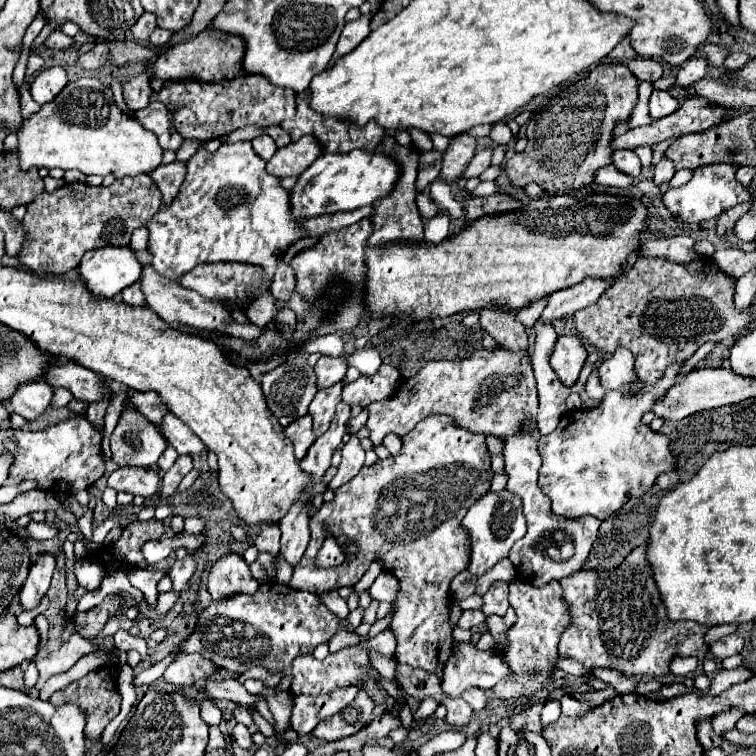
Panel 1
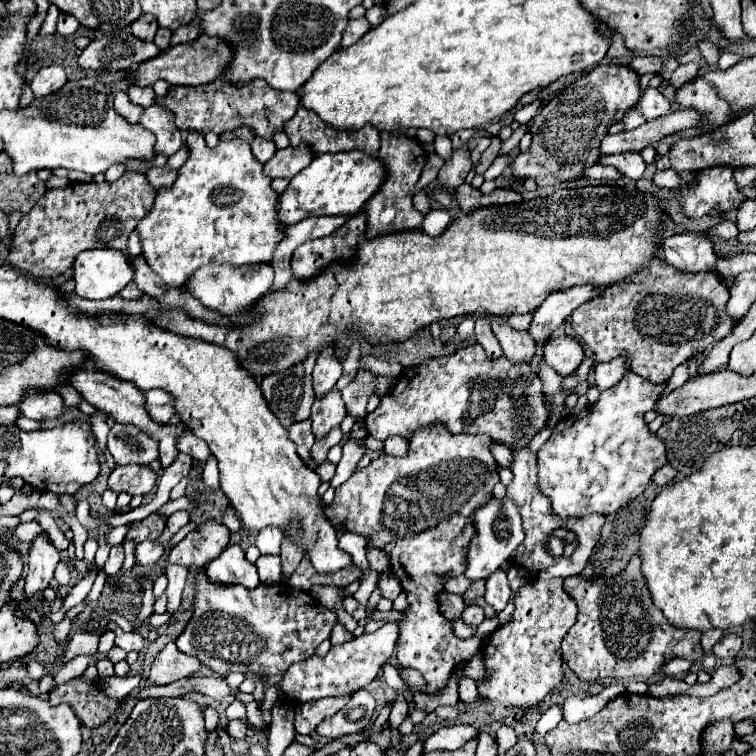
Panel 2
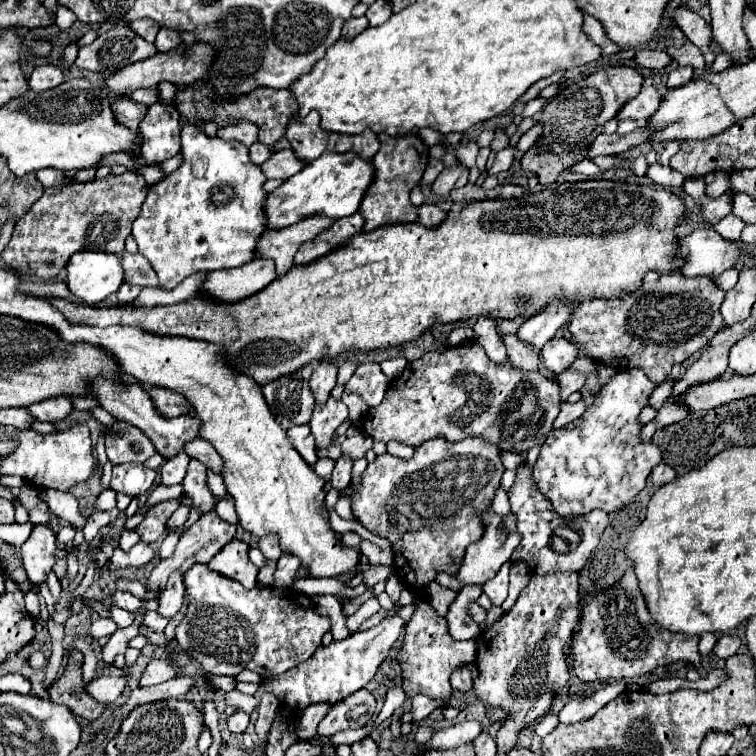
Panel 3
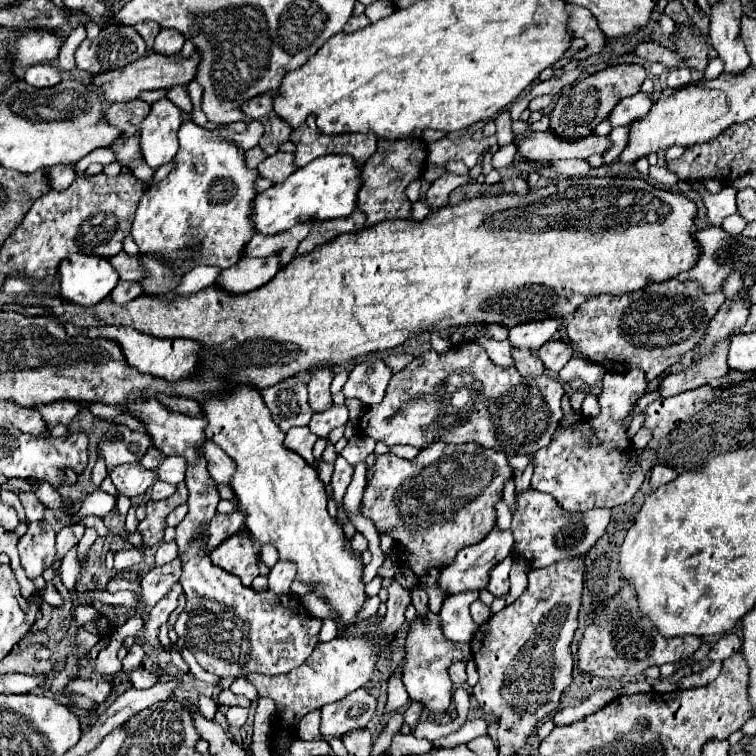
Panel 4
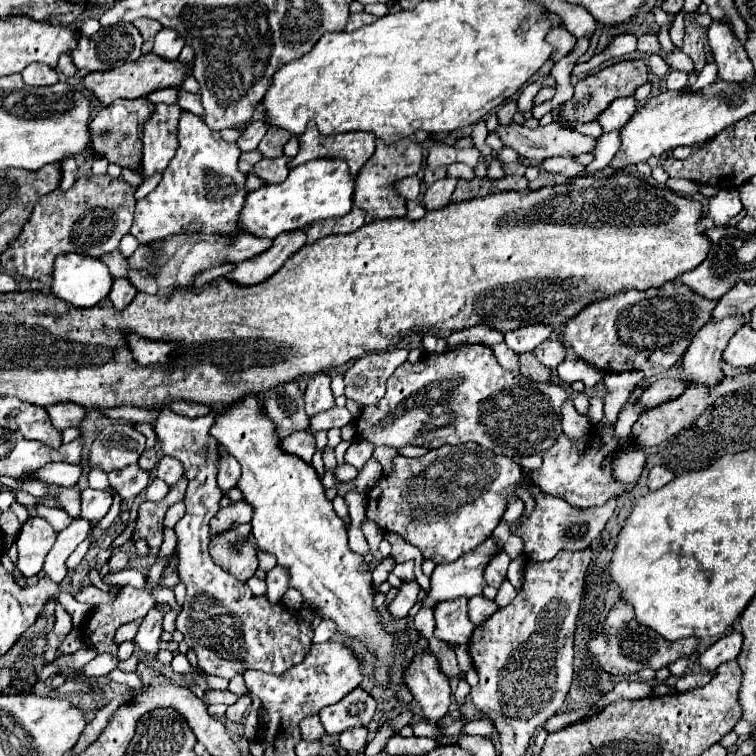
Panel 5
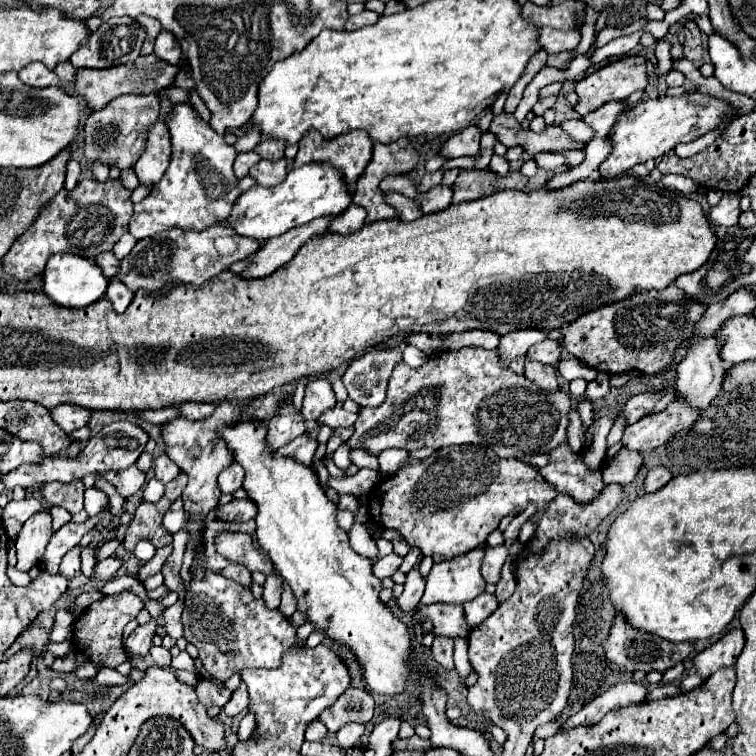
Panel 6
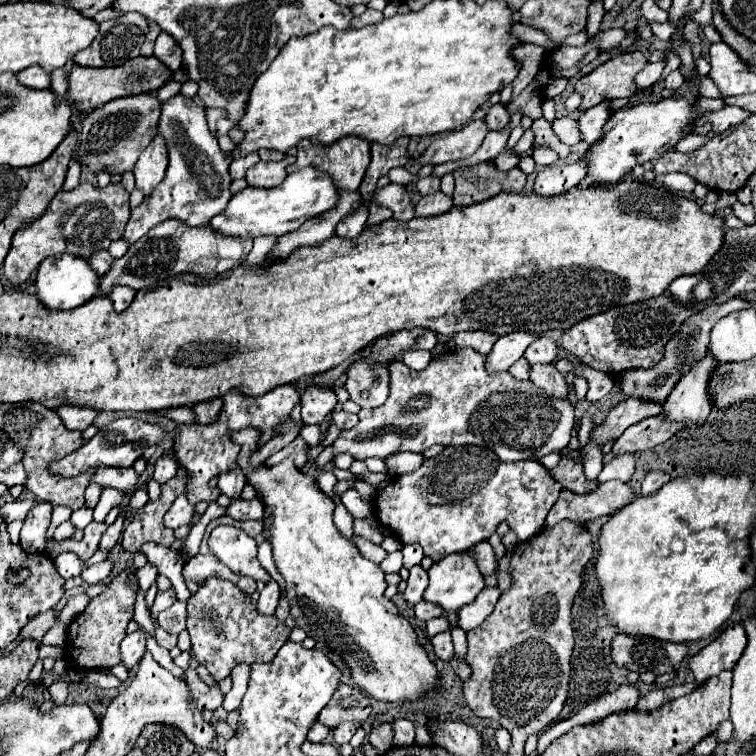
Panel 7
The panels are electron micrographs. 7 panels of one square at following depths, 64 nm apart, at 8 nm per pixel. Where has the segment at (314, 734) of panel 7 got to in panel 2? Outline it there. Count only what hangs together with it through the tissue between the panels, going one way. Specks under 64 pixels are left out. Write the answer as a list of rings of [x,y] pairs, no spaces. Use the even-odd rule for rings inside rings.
[[[334,696],[334,698],[320,698],[314,702],[302,702],[296,706],[296,718],[294,728],[298,734],[312,734],[316,726],[324,720],[336,714],[340,708],[344,708],[350,700],[348,696]]]

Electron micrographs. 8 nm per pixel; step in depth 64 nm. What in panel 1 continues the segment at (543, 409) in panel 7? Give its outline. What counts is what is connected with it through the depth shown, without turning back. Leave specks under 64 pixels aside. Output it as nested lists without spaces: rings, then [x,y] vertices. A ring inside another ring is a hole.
[[[498,346],[494,350],[480,350],[472,358],[466,358],[466,360],[428,362],[416,376],[404,380],[392,398],[386,398],[382,402],[372,402],[366,406],[366,410],[368,410],[366,426],[370,430],[370,440],[374,442],[374,446],[380,446],[382,438],[390,432],[396,436],[408,434],[420,420],[424,420],[426,416],[434,416],[434,414],[448,414],[452,416],[452,420],[456,420],[456,424],[472,432],[508,438],[522,428],[522,422],[526,416],[532,416],[532,418],[536,416],[536,382],[532,376],[530,354],[510,352]]]

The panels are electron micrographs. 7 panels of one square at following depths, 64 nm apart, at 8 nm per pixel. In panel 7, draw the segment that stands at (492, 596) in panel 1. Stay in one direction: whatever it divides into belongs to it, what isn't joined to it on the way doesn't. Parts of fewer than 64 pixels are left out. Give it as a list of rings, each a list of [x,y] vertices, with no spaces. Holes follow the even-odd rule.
[[[480,542],[476,544],[476,548],[472,548],[472,554],[476,556],[478,560],[478,568],[484,576],[492,576],[498,568],[498,558],[496,558],[496,552],[492,550],[492,546],[488,542]]]

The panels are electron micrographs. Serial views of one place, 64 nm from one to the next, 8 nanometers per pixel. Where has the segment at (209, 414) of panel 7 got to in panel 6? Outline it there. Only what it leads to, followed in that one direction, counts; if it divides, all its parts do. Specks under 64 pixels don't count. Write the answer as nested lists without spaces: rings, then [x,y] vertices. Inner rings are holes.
[[[188,402],[178,406],[180,416],[188,418],[188,420],[202,420],[206,418],[210,412],[214,410],[214,404],[198,404],[198,402]]]

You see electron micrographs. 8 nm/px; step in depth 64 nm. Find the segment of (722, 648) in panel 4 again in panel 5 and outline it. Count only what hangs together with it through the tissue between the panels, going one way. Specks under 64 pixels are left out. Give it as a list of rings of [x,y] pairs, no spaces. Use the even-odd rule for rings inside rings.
[[[730,632],[724,638],[720,638],[716,644],[712,644],[702,656],[700,656],[700,664],[706,670],[716,670],[722,662],[734,660],[740,654],[742,648],[742,634],[738,632]]]

